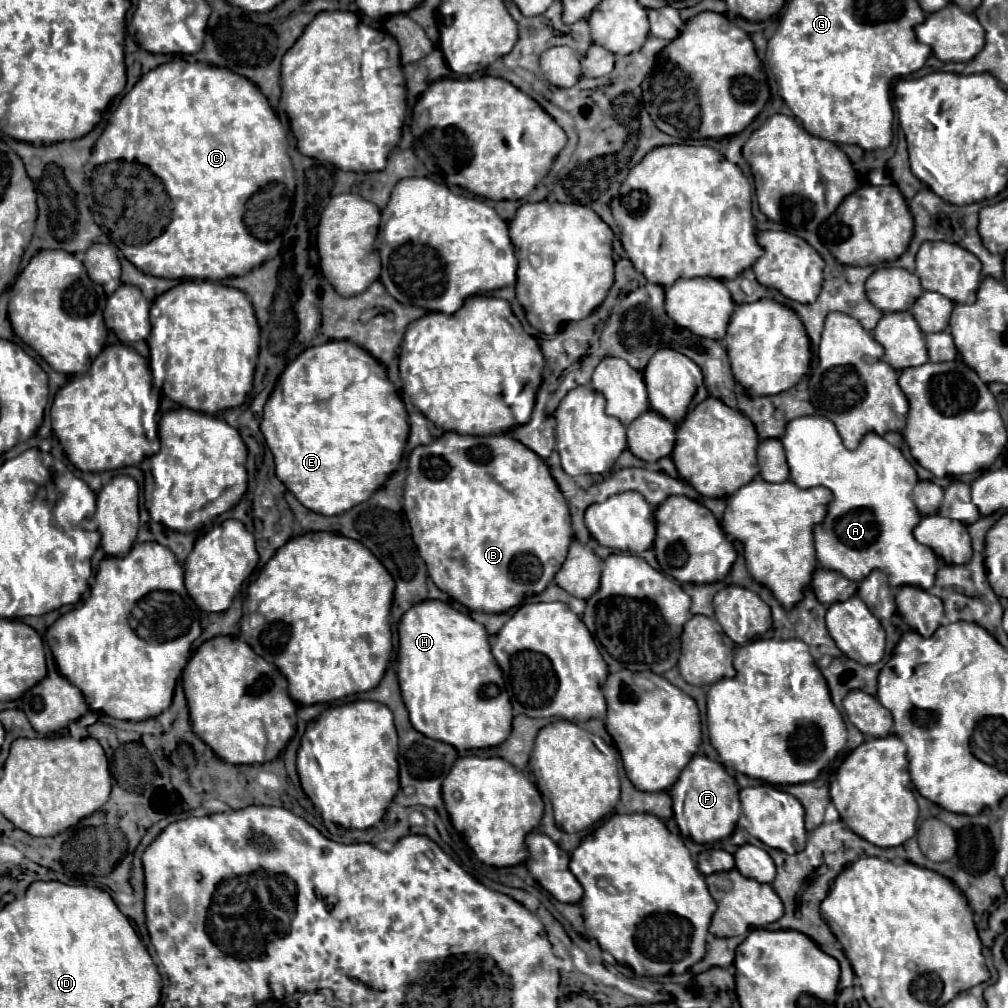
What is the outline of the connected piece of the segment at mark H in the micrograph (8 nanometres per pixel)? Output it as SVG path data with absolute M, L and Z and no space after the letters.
M425 600L411 606L411 610L401 616L397 632L397 680L413 728L427 738L435 738L455 746L459 752L503 744L511 732L513 714L503 682L503 672L499 670L499 664L491 654L485 628L471 616L453 610L441 600Z

